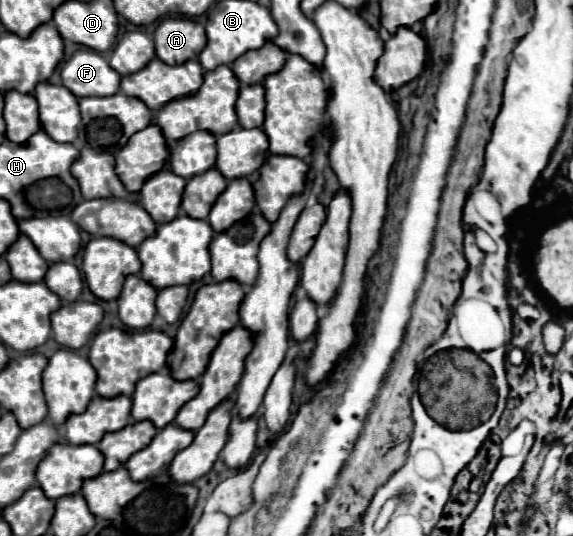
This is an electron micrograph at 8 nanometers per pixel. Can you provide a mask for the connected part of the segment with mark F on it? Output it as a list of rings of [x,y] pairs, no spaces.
[[[80,49],[64,61],[60,77],[76,97],[106,97],[120,89],[120,75],[92,49]]]

